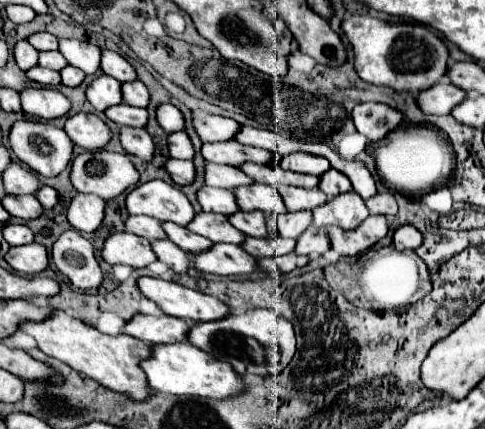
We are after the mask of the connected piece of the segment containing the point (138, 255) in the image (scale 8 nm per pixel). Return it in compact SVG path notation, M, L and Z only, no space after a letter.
M130 232L112 234L104 244L102 256L110 266L124 264L130 268L146 268L148 264L156 262L150 242Z

